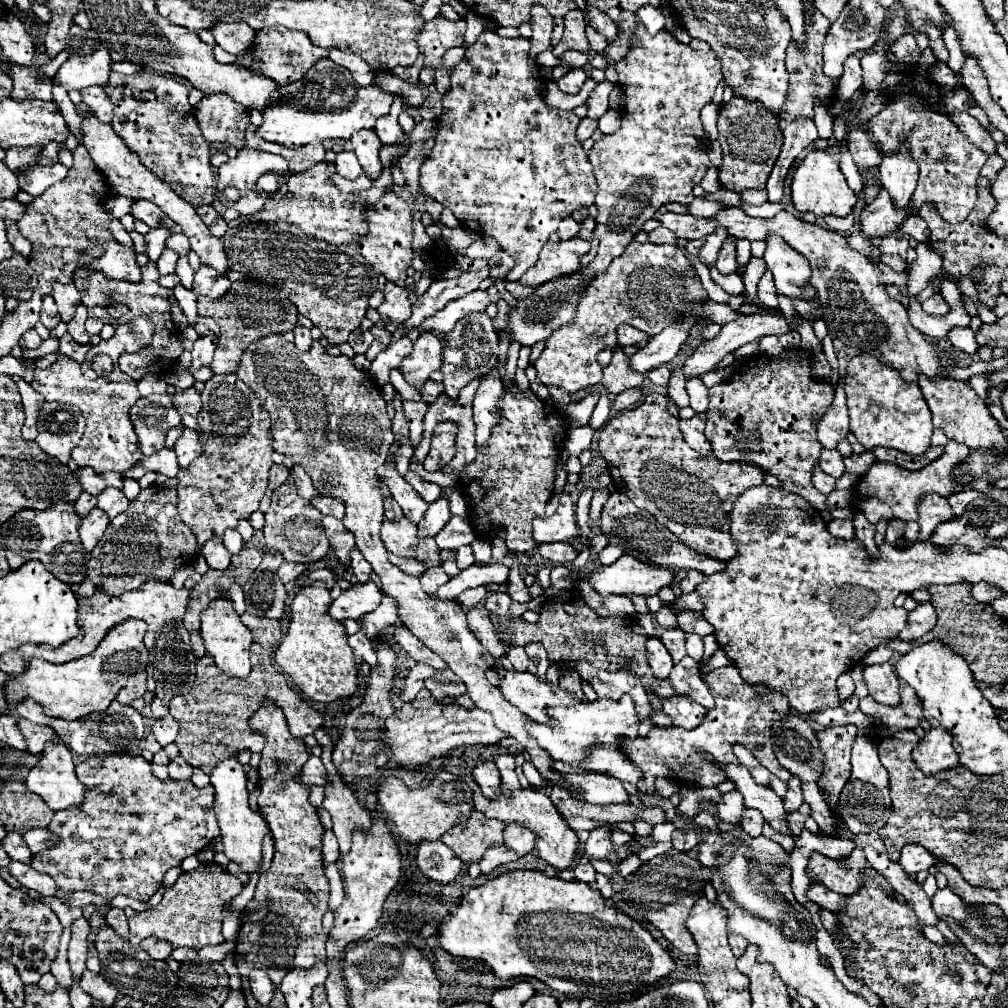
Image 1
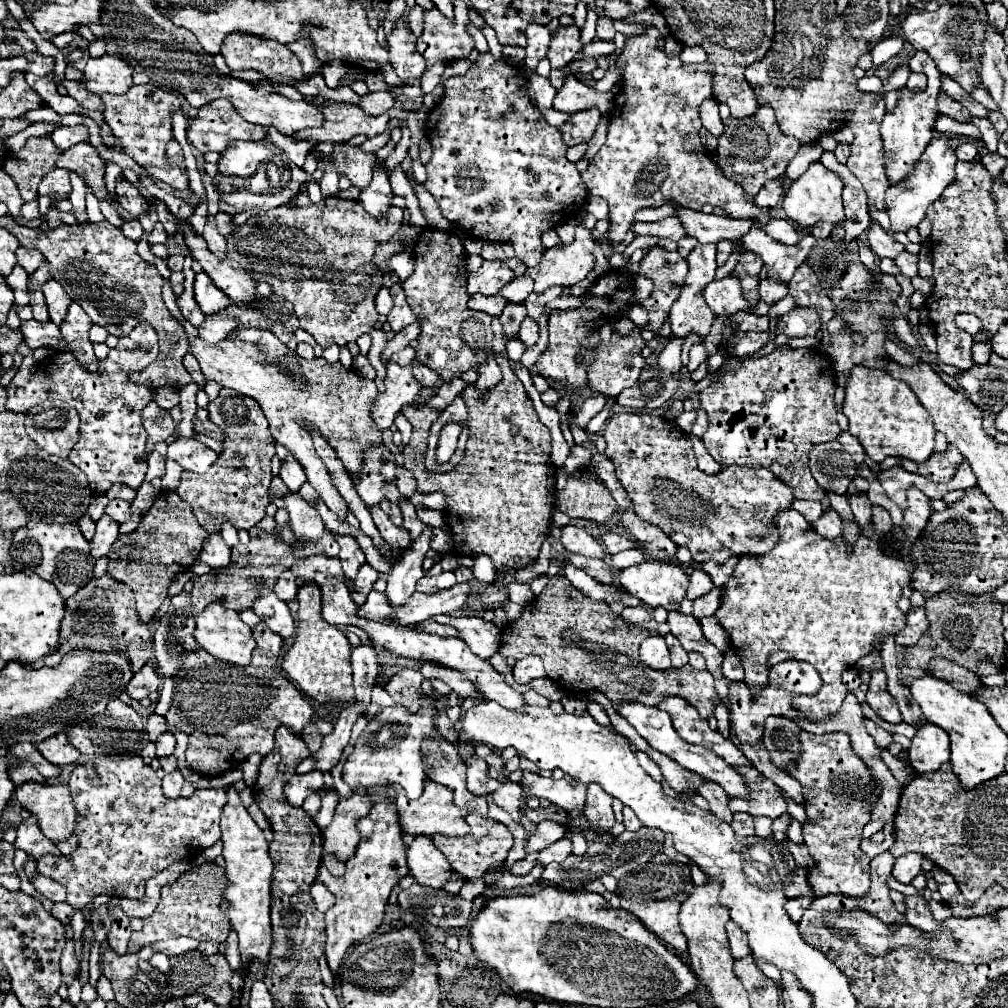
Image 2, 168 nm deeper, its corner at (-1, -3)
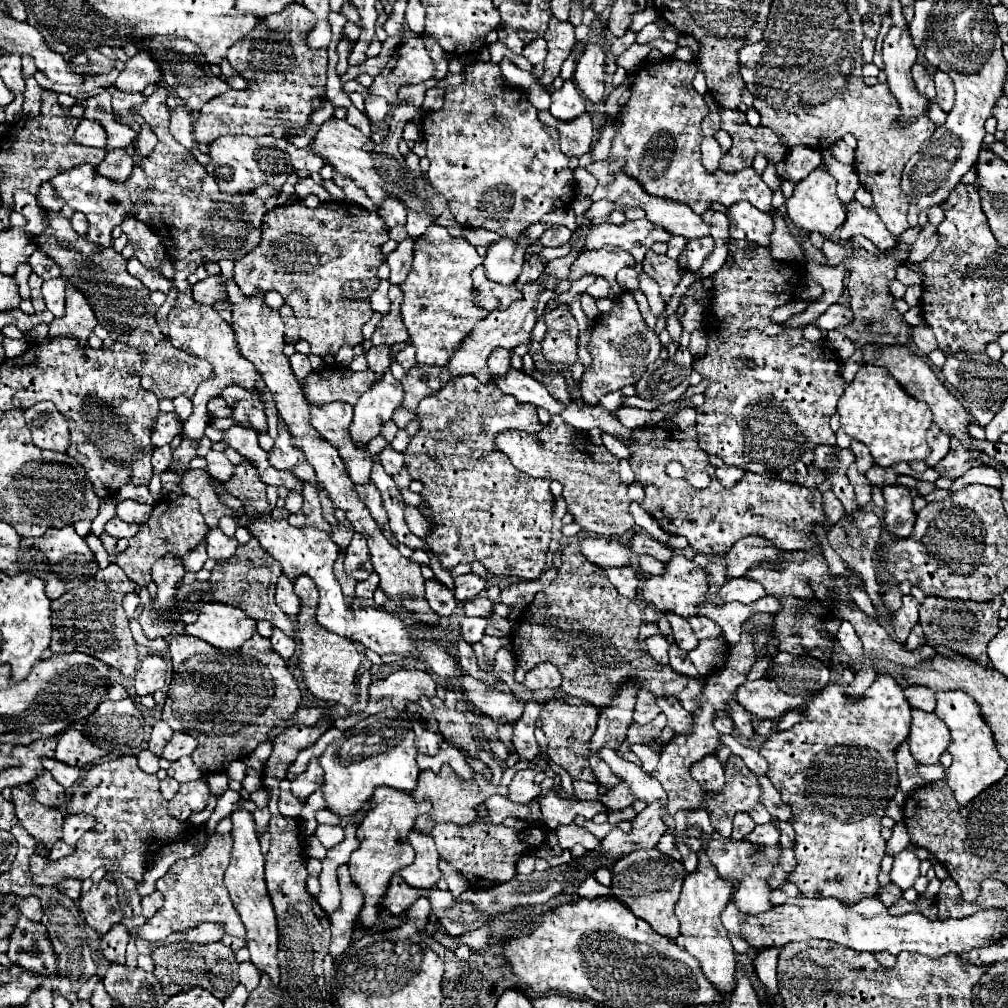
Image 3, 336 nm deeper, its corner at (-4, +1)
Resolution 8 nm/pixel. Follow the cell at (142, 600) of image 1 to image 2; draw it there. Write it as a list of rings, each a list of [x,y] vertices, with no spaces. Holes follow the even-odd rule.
[[[108,573],[99,578],[89,580],[81,590],[77,590],[71,598],[65,600],[65,616],[59,628],[59,652],[71,650],[119,650],[133,654],[129,656],[131,670],[137,672],[147,664],[147,658],[137,656],[143,652],[143,632],[145,624],[139,624],[135,610],[135,594],[129,588],[115,581]],[[113,608],[113,616],[111,616]],[[113,618],[113,620],[112,620]]]

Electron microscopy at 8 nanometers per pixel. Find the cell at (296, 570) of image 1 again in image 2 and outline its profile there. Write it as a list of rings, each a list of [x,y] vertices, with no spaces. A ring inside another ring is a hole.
[[[287,570],[281,574],[279,582],[275,584],[275,594],[283,600],[283,602],[289,602],[289,600],[295,600],[295,594],[297,594],[297,584],[295,584],[295,576]]]

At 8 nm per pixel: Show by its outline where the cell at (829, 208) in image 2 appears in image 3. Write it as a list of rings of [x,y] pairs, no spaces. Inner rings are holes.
[[[818,166],[804,180],[800,180],[796,184],[794,194],[786,200],[786,210],[788,210],[788,218],[798,228],[808,230],[808,232],[820,232],[824,236],[828,236],[836,228],[840,228],[846,218],[846,208],[842,206],[842,202],[836,196],[836,180],[828,174],[828,170],[824,166]]]

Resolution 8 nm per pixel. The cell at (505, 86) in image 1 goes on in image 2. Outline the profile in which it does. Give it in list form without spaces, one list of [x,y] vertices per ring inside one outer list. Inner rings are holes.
[[[489,52],[481,54],[477,64],[469,68],[469,72],[465,76],[451,76],[449,80],[445,80],[445,94],[441,98],[441,102],[429,112],[429,118],[425,122],[425,134],[433,146],[433,156],[431,160],[425,164],[427,170],[427,182],[425,188],[431,192],[431,196],[437,200],[441,214],[461,226],[473,240],[483,240],[483,242],[499,242],[499,244],[511,244],[515,248],[515,256],[525,262],[527,266],[537,266],[541,262],[543,256],[543,244],[541,244],[541,234],[553,226],[557,226],[565,214],[575,214],[577,210],[581,210],[585,206],[585,196],[587,190],[583,186],[583,180],[575,168],[573,162],[569,162],[565,158],[567,146],[563,146],[563,138],[559,134],[559,128],[549,126],[543,118],[543,114],[539,112],[537,106],[533,106],[533,102],[527,96],[527,76],[523,72],[519,72],[517,68],[509,66],[505,60],[495,60]]]

